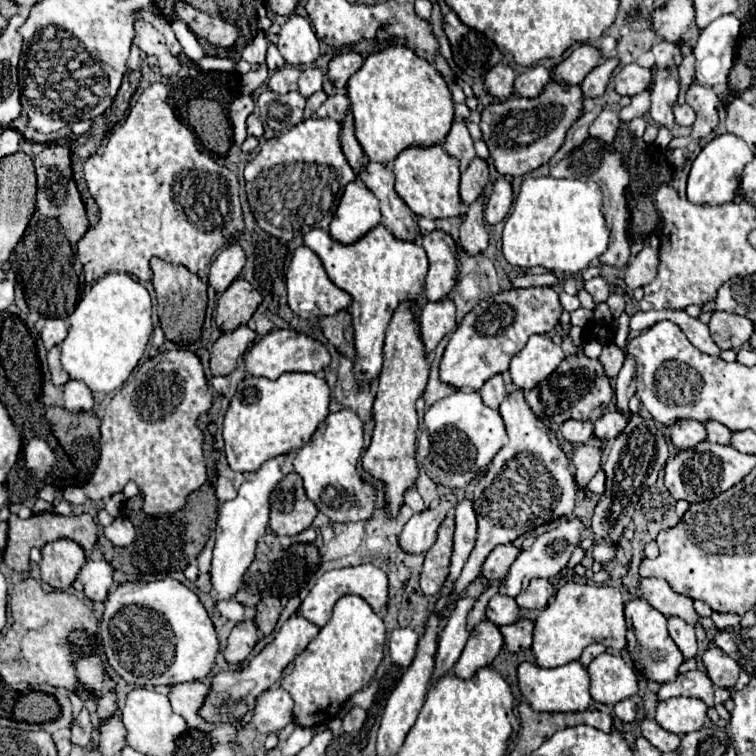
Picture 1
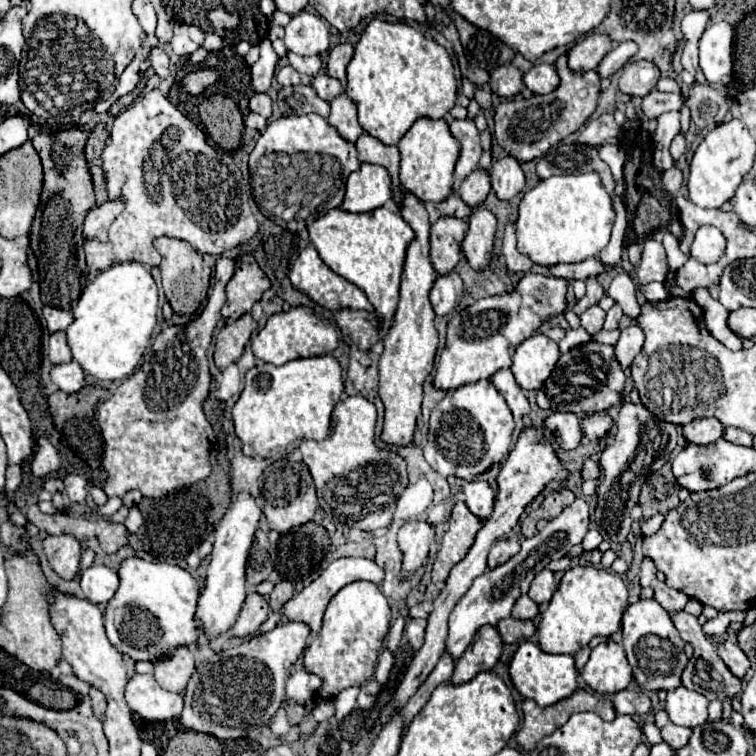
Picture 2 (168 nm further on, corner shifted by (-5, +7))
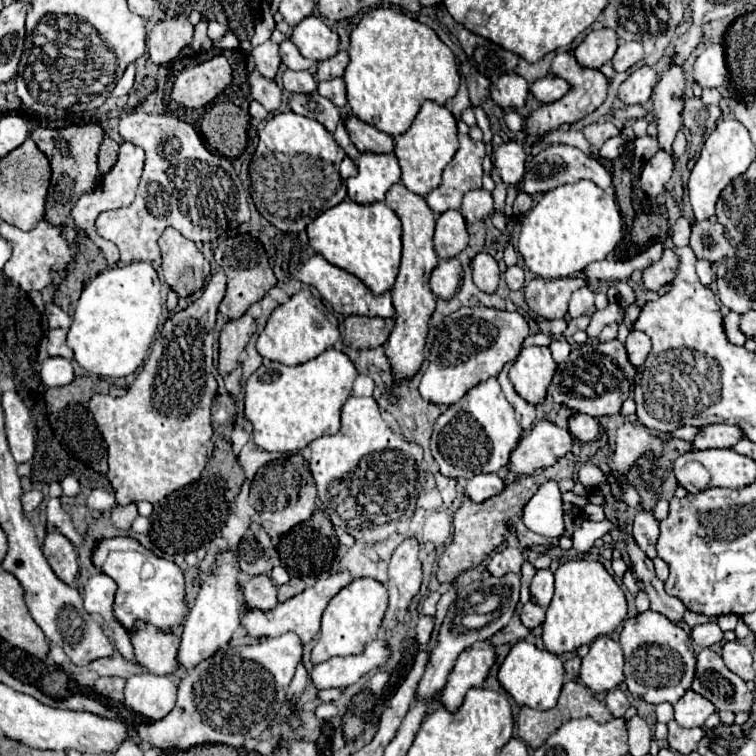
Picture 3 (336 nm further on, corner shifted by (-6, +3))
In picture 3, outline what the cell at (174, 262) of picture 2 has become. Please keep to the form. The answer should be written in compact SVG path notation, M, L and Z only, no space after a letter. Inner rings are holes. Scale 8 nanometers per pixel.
M171 227L159 237L159 249L163 255L165 283L173 289L169 291L166 301L167 309L171 312L176 308L179 297L189 297L203 289L205 257L193 241L185 239Z

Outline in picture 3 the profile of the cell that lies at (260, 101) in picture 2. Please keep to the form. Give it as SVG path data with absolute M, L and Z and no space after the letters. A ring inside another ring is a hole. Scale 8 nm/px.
M257 71L249 73L249 85L251 85L251 95L255 101L259 101L269 113L277 111L281 105L281 89L277 87L275 81L269 81L261 77Z

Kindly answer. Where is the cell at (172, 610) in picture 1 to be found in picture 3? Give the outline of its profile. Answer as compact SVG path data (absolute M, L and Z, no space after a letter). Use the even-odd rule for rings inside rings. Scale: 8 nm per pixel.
M103 539L95 547L93 563L103 573L107 573L119 587L113 603L113 615L125 631L131 629L135 621L151 621L151 625L159 625L159 629L175 629L189 615L183 571L175 563L155 557L151 551L143 549L135 539Z

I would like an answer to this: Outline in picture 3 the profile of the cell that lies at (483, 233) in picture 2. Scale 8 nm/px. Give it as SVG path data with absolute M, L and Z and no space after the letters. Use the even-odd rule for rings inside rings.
M477 253L471 261L471 269L473 269L473 283L487 293L493 293L499 285L499 267L497 261L489 255L489 253Z

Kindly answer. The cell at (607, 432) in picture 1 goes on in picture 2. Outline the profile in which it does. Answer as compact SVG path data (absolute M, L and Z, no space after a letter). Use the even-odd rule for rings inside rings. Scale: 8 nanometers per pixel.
M594 413L594 415L586 415L580 421L580 429L584 431L584 435L590 441L598 441L600 437L604 437L608 433L608 429L612 427L612 419L604 413Z

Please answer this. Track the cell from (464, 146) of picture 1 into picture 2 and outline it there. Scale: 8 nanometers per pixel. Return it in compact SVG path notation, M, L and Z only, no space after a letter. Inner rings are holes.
M468 119L452 121L450 131L460 141L460 157L454 169L454 185L452 185L452 193L456 193L460 189L460 183L478 167L482 147L480 147L480 133L472 121Z

